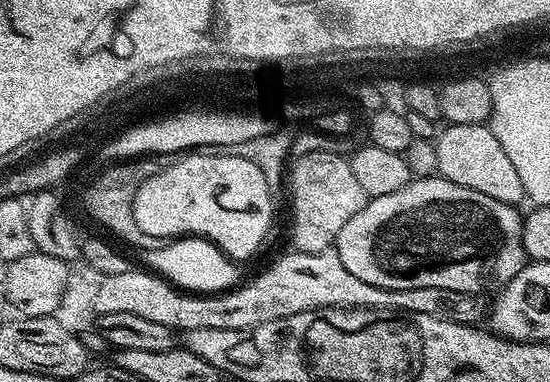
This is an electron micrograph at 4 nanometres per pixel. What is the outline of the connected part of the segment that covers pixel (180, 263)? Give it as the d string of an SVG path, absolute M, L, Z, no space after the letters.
M135 200L131 201L130 214L136 231L146 235L149 242L142 245L124 244L123 251L130 264L160 275L167 285L177 292L183 292L188 300L228 298L230 294L250 287L265 272L266 252L263 247L253 247L249 255L233 255L225 243L217 243L213 235L201 235L201 231L173 231L173 235L153 235L153 231L145 231L145 227L137 223Z

